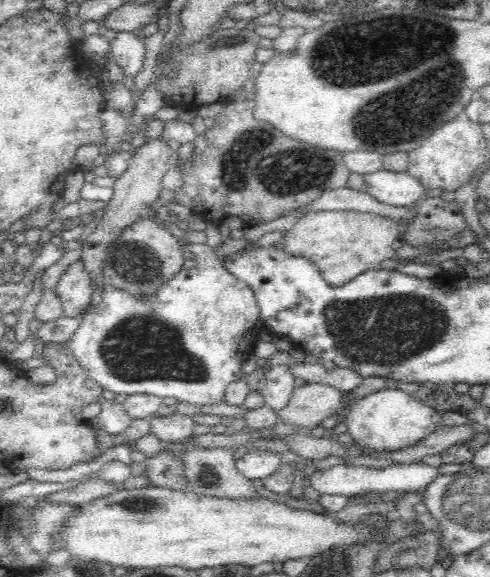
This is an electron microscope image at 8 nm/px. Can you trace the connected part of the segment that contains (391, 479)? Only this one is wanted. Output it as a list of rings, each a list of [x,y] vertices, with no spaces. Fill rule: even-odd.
[[[415,461],[405,464],[394,464],[392,466],[387,466],[384,468],[375,468],[370,466],[363,465],[354,465],[354,464],[337,464],[325,470],[317,470],[314,477],[311,481],[308,481],[306,484],[311,485],[317,491],[317,493],[329,493],[329,495],[344,495],[349,497],[351,495],[357,495],[357,493],[368,493],[368,492],[377,492],[377,493],[387,493],[388,491],[412,491],[415,492],[422,487],[425,488],[429,483],[431,483],[438,475],[441,473],[439,471],[439,466],[434,466],[431,464],[425,464],[422,461]]]

